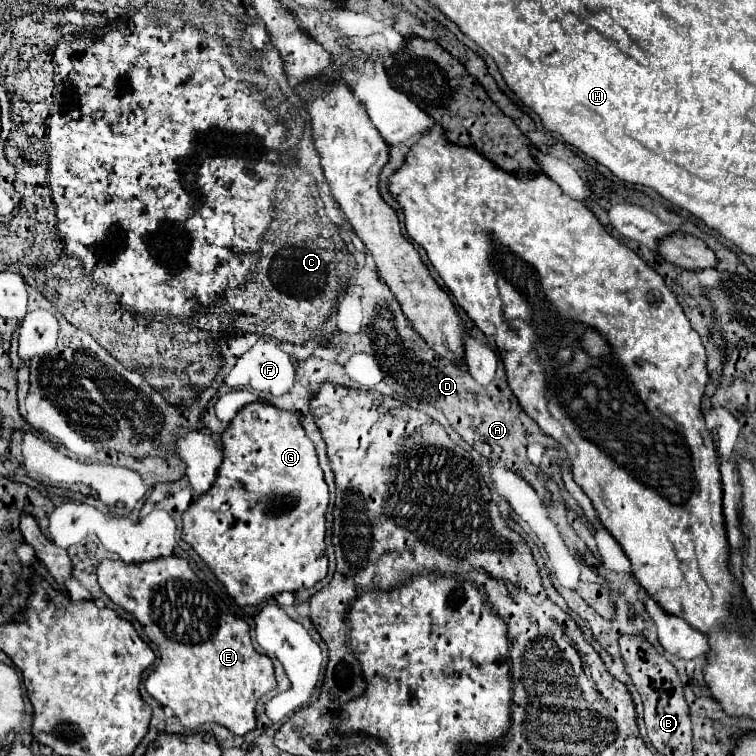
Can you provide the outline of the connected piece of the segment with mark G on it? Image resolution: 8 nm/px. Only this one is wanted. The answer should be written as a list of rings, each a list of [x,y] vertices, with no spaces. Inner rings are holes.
[[[263,402],[243,406],[221,434],[223,462],[209,492],[201,494],[183,516],[183,540],[201,556],[239,606],[253,606],[277,592],[313,588],[327,574],[325,512],[329,490],[317,464],[313,442],[293,412]]]

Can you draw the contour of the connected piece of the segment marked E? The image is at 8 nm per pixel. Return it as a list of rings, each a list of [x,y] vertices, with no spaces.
[[[157,558],[153,562],[125,564],[121,560],[103,560],[97,570],[101,590],[121,608],[131,612],[143,626],[147,638],[159,648],[161,660],[157,668],[147,676],[147,692],[163,706],[171,708],[181,724],[189,730],[203,724],[221,724],[235,736],[245,736],[255,728],[257,700],[275,688],[275,672],[271,658],[259,654],[249,638],[249,624],[227,612],[227,606],[207,588],[191,570],[191,566],[179,558]]]

